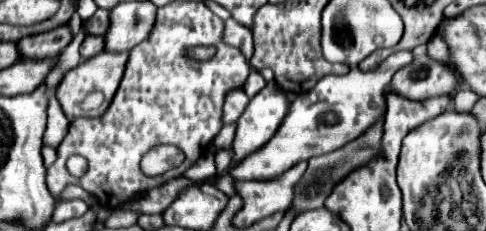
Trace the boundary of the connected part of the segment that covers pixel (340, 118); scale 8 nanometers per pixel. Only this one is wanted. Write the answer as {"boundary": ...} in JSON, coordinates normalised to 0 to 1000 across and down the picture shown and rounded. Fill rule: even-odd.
{"boundary":[[[802,238],[770,307],[749,316],[741,299],[724,299],[712,325],[667,325],[642,394],[605,429],[564,593],[494,706],[481,706],[469,749],[494,784],[568,775],[613,697],[634,697],[638,680],[679,662],[733,602],[778,515],[790,463],[786,394],[798,368],[798,299],[811,299],[811,281],[819,281],[819,264],[807,264]]]}

